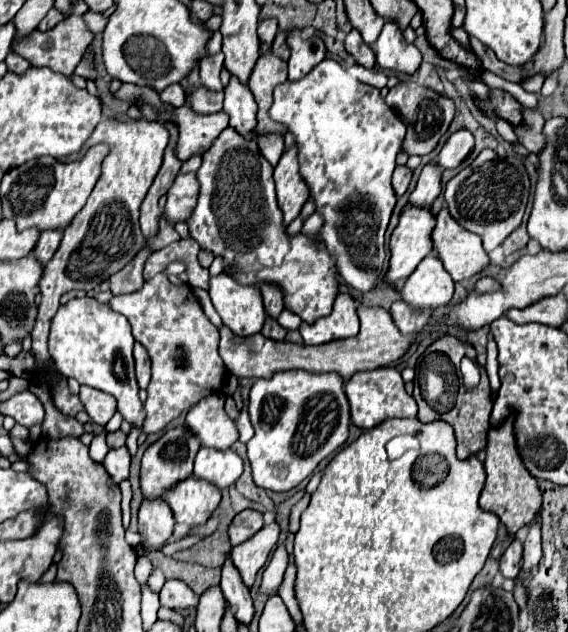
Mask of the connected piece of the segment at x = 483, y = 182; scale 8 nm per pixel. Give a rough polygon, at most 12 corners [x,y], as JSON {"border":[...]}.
{"border":[[483,150],[447,182],[451,216],[491,252],[521,224],[529,176]]}

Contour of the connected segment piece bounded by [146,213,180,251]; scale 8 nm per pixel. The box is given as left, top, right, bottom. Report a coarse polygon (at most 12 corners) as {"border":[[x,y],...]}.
{"border":[[159,218],[157,236],[147,242],[157,251],[177,240],[179,234],[165,220]]}

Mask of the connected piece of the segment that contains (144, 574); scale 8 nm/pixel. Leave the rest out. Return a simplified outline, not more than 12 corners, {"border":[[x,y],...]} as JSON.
{"border":[[145,555],[138,558],[134,572],[140,585],[148,582],[153,566]]}

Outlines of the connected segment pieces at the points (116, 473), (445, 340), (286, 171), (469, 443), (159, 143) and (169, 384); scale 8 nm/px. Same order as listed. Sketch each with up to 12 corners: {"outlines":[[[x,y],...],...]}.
{"outlines":[[[127,446],[107,452],[103,466],[115,484],[129,476]],[[451,334],[437,338],[429,352],[443,352],[459,368],[463,356],[475,360],[471,344]],[[297,148],[275,166],[277,204],[289,226],[309,198]],[[489,378],[473,392],[459,388],[449,412],[419,404],[423,422],[441,418],[455,428],[457,456],[469,458],[485,446],[493,410]],[[159,120],[99,122],[109,154],[39,282],[35,370],[69,290],[93,290],[143,248],[139,206],[161,168]],[[167,274],[113,296],[151,356],[145,434],[223,394],[219,330]]]}

